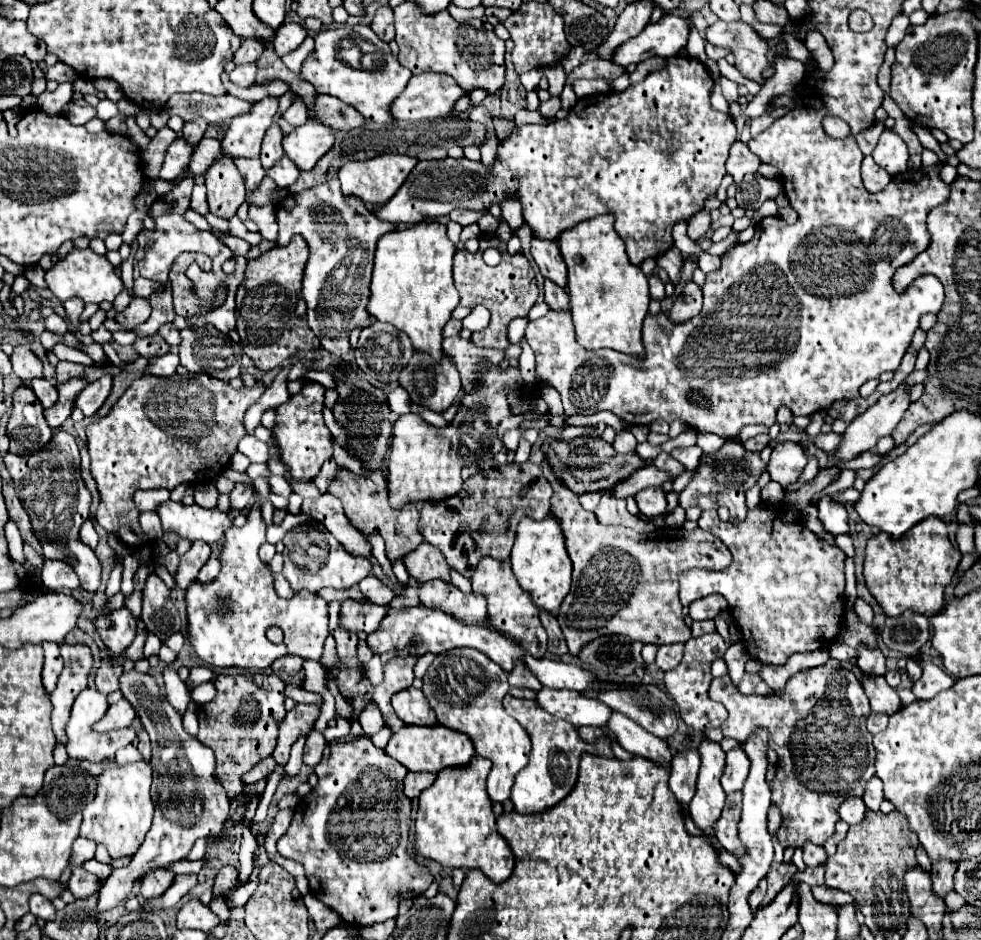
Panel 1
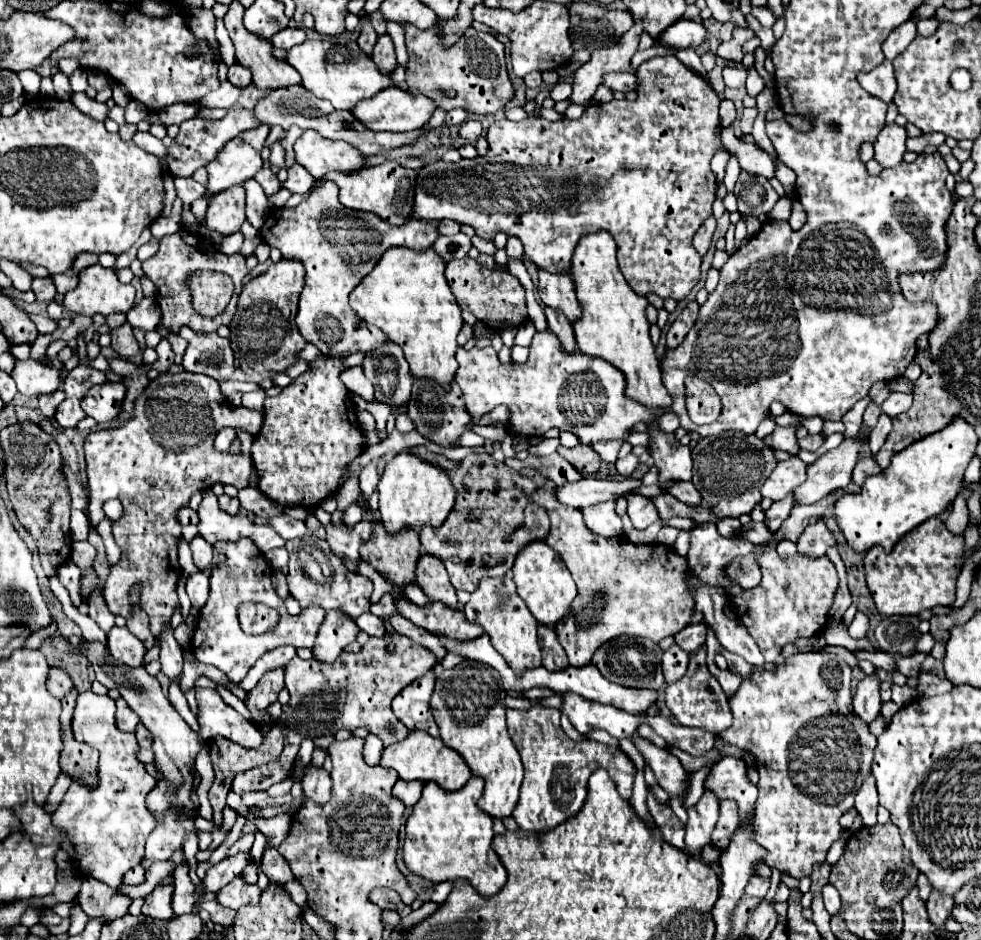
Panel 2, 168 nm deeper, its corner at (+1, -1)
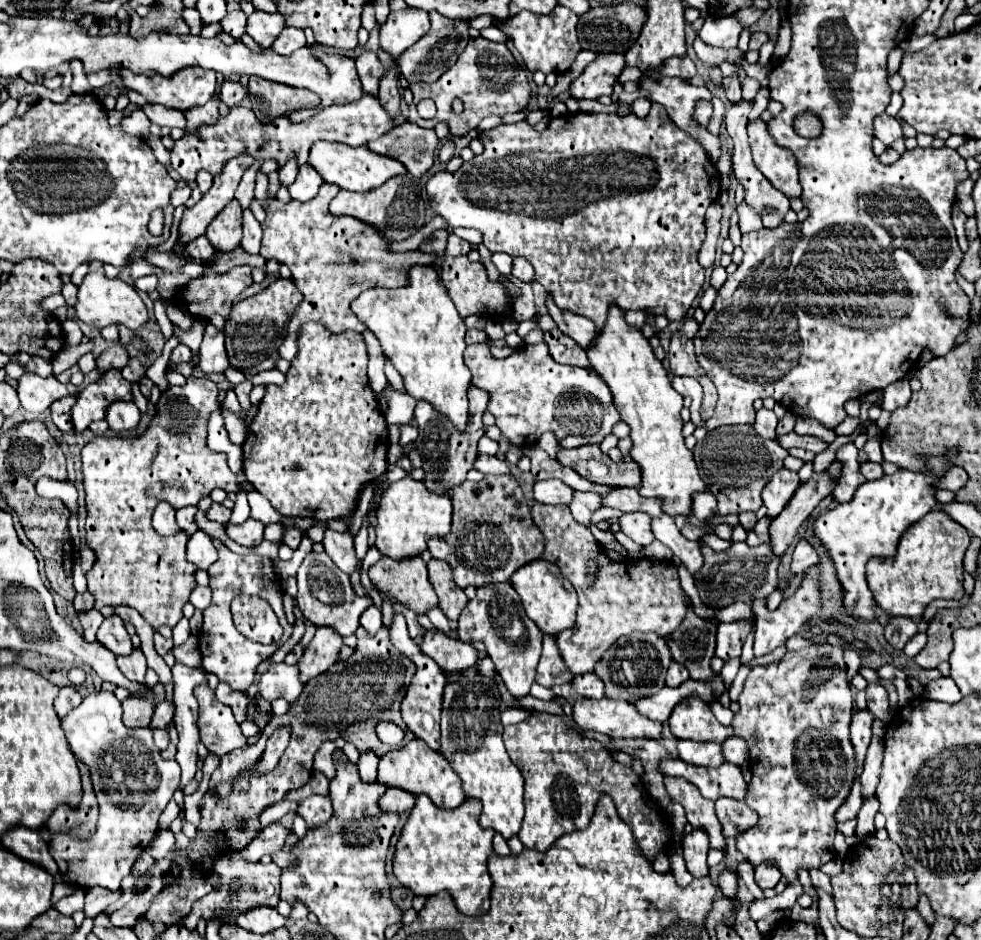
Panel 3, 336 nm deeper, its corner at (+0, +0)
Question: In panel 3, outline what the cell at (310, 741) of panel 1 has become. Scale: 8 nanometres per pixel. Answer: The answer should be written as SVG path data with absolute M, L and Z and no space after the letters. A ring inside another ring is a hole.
M310 795L298 803L298 813L306 819L308 827L324 825L332 817L332 803L328 795Z

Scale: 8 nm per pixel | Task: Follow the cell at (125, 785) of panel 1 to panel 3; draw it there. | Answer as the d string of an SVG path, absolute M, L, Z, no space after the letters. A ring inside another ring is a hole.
M96 691L88 695L78 709L70 711L62 719L62 727L70 745L70 751L76 757L82 757L82 761L90 767L92 781L94 781L94 791L98 797L100 805L100 819L96 825L96 831L90 835L90 839L74 839L66 831L58 831L52 835L50 843L50 855L60 867L60 873L66 875L74 885L80 885L82 889L90 887L106 887L106 889L120 889L122 877L126 877L138 859L138 855L148 847L148 843L154 839L158 831L158 817L164 811L166 803L170 801L172 793L176 791L180 783L180 769L178 763L164 761L160 757L158 747L152 741L152 731L150 729L126 729L122 723L122 705L116 699L114 693L106 691Z

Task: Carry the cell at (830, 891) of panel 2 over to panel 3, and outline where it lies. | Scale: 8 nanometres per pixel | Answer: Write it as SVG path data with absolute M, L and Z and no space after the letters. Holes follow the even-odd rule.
M820 869L810 871L810 877L812 877L812 883L814 883L814 887L816 887L816 889L822 889L824 893L826 893L826 891L828 891L828 893L832 893L830 877L828 877L828 875L824 875Z

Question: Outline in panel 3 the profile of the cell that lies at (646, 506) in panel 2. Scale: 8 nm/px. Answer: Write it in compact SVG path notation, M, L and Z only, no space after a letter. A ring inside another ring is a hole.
M626 513L620 519L620 529L638 545L646 547L654 541L654 533L652 533L652 517L648 513Z

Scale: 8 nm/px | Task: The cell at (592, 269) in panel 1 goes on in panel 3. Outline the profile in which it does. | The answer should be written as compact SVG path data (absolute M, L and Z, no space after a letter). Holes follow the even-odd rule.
M618 305L608 307L608 319L586 353L592 369L610 385L614 405L622 419L630 425L630 439L634 443L630 457L642 467L640 495L662 497L664 511L670 517L676 517L678 513L688 515L692 493L706 491L706 483L702 483L698 475L692 451L684 445L684 423L680 419L682 395L672 389L662 361L656 359L640 329L626 321L626 311Z

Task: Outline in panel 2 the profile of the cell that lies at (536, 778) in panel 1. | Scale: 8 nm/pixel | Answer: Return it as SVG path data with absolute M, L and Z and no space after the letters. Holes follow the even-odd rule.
M533 706L527 712L507 710L507 730L521 754L525 768L521 798L513 810L513 818L525 832L541 834L579 814L587 798L587 780L597 768L605 768L609 772L621 798L631 798L635 766L627 754L619 748L611 748L599 742L575 742L567 738L561 730L559 716L559 710L545 706Z

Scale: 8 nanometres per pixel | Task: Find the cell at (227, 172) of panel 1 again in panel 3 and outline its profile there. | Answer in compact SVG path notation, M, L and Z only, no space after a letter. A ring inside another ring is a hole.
M232 199L206 229L206 237L218 251L232 251L242 241L242 207Z

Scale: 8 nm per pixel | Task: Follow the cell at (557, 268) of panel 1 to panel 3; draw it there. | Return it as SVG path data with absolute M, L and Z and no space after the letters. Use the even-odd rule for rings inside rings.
M550 293L546 299L546 309L548 309L548 315L556 321L558 329L562 329L562 333L570 335L574 341L578 341L584 349L596 337L596 325L588 317L574 315L572 311L562 311L560 307L556 307Z

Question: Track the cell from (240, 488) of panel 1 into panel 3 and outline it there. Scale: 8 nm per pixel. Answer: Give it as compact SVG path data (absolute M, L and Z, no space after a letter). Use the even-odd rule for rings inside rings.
M212 503L210 511L206 513L208 519L214 519L214 521L218 521L218 523L222 523L222 525L226 525L226 523L230 521L230 515L232 515L232 511L226 509L222 503Z

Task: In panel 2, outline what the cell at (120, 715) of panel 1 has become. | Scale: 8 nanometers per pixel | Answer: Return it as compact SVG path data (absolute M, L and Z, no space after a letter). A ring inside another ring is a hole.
M123 698L117 700L117 728L123 732L135 732L139 724L139 716L127 706Z

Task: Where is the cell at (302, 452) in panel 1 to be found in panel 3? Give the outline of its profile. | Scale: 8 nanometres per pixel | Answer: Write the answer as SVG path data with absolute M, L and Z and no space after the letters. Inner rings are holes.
M304 325L300 339L298 339L298 355L292 361L288 373L286 373L286 383L284 385L266 385L264 399L260 401L258 415L254 417L252 425L248 427L248 437L246 443L242 445L244 451L244 473L246 479L254 485L254 489L264 495L270 505L288 517L312 517L318 521L328 521L328 519L338 519L348 515L358 499L358 491L364 487L364 483L374 481L380 473L386 471L386 453L388 453L388 425L384 421L384 415L378 409L378 401L374 391L368 387L368 377L366 377L366 365L368 365L368 353L366 353L366 343L360 333L330 333L328 329L322 329L322 325Z

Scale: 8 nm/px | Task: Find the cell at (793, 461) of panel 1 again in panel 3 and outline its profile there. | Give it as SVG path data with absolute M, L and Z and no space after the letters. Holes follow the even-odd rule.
M786 467L780 469L770 479L770 483L762 491L762 499L764 499L764 505L768 509L768 517L776 517L784 509L784 505L790 501L790 497L794 495L798 485L800 485L798 473L786 469Z

